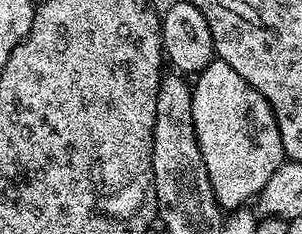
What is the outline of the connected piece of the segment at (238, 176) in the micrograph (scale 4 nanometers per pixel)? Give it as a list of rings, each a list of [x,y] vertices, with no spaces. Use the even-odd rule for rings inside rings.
[[[218,58],[211,60],[194,80],[191,121],[213,194],[224,210],[244,207],[250,196],[251,199],[258,197],[273,170],[285,159],[275,115],[267,99],[253,90],[229,62]]]

